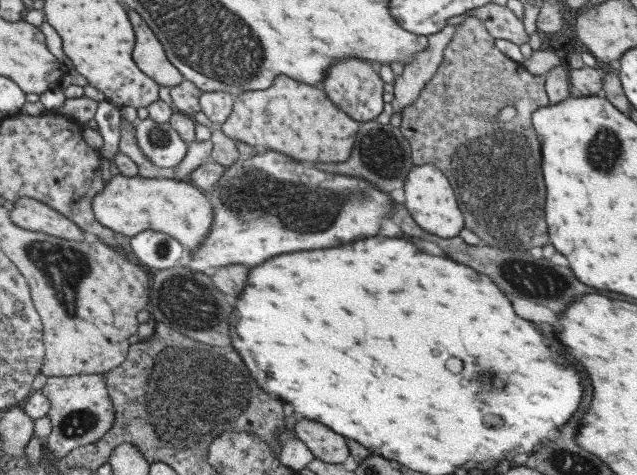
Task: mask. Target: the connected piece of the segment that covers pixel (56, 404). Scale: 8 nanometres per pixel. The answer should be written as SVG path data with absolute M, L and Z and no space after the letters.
M103 374L72 376L47 378L43 388L39 390L50 403L46 415L49 416L52 426L46 437L46 449L53 459L63 459L78 447L94 444L114 422L114 409L103 383Z

